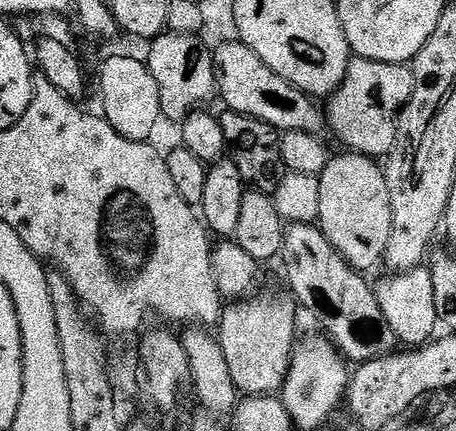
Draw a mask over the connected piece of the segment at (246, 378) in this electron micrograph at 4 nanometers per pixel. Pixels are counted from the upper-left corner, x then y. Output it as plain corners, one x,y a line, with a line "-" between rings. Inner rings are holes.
274,292
257,296
227,303
220,321
222,332
217,333
218,345
224,350
232,382
239,393
247,397
281,393
290,373
290,360
296,351
294,323
300,313
300,305
293,298
285,300

